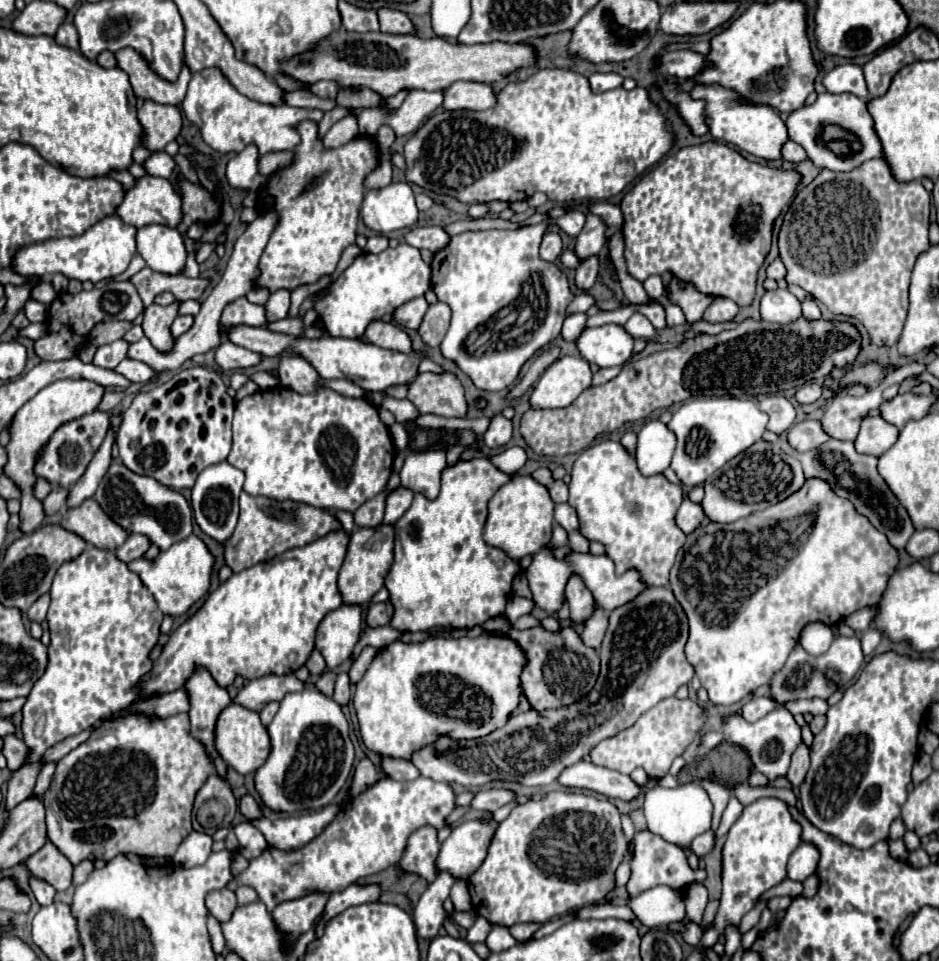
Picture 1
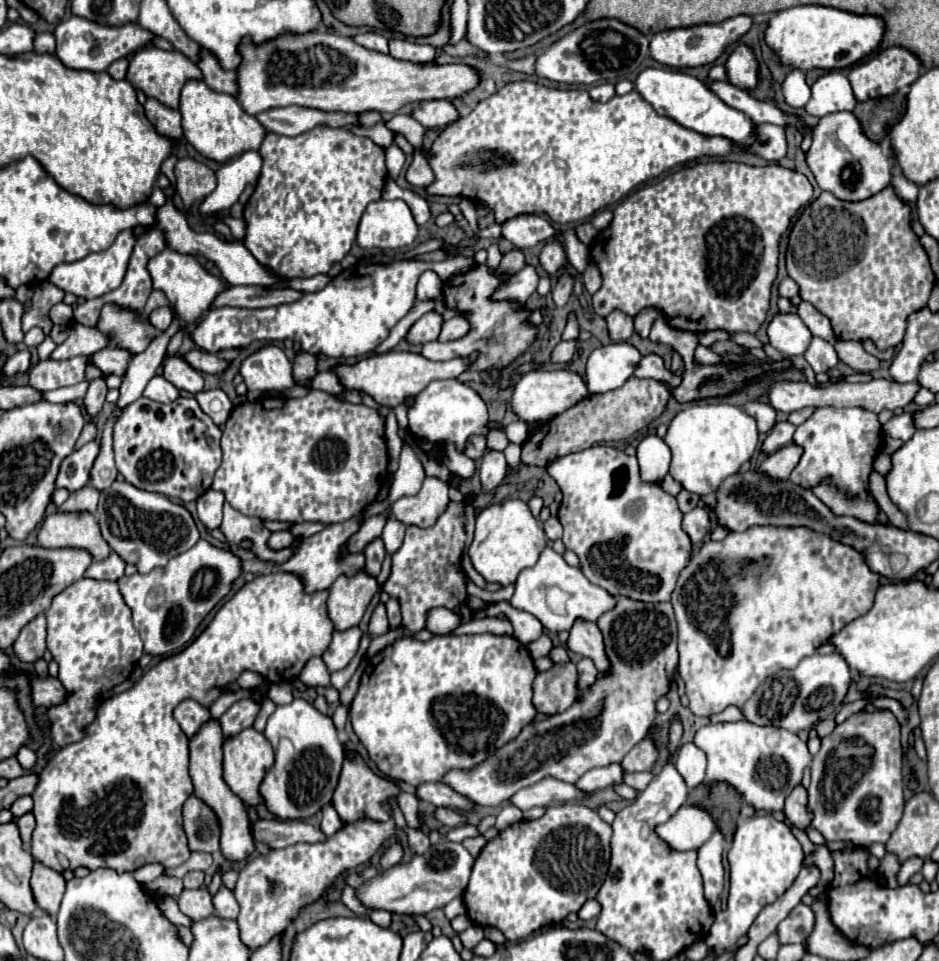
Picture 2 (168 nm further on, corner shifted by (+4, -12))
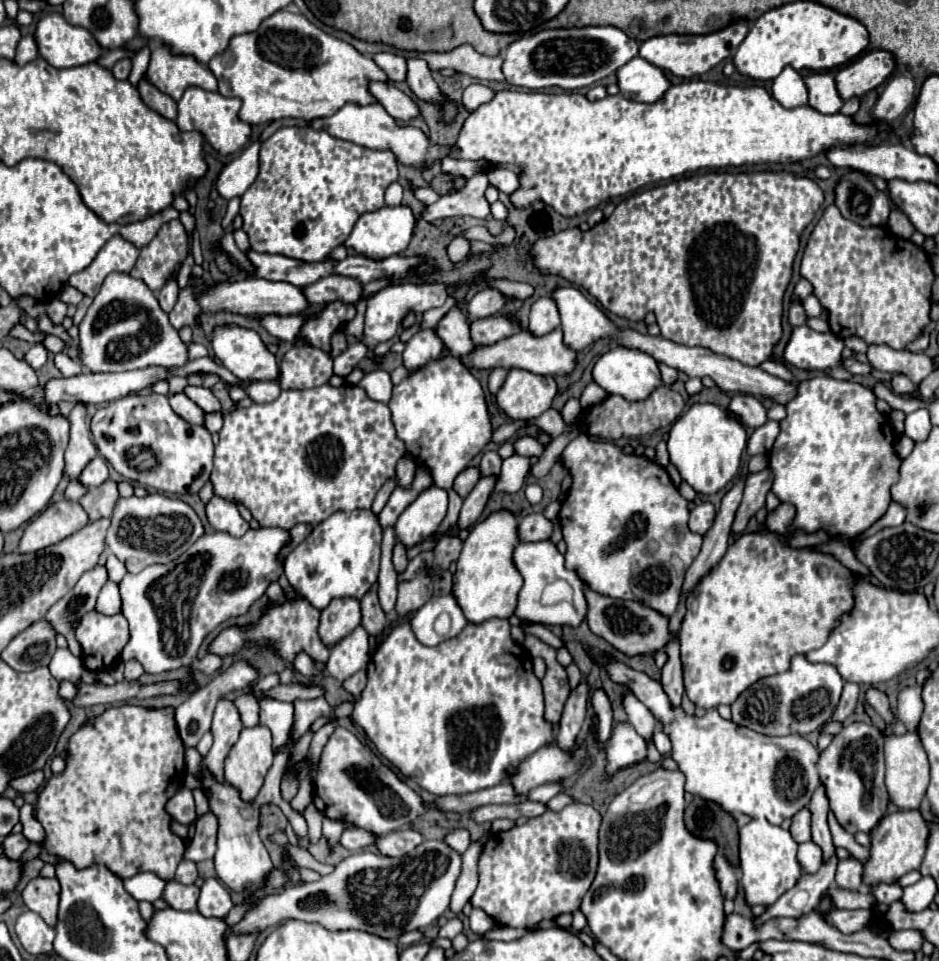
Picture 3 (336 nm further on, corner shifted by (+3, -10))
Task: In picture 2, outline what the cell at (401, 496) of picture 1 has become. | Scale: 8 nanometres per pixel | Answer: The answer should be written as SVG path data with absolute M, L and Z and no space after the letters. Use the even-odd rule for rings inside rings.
M388 518L388 526L384 526L384 534L382 534L382 542L386 546L386 552L392 556L404 540L404 526L400 526L400 522L392 522L392 518Z

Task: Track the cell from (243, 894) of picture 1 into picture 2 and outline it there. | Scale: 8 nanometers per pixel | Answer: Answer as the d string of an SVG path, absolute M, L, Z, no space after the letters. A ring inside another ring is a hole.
M220 886L220 890L212 896L212 904L214 904L214 912L220 918L228 918L234 920L240 906L236 906L236 898L232 894L232 890L228 890L226 886Z

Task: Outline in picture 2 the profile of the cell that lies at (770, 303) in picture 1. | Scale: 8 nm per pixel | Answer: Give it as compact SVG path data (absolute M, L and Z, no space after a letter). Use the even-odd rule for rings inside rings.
M778 314L768 326L770 344L786 356L804 356L812 334L796 314Z

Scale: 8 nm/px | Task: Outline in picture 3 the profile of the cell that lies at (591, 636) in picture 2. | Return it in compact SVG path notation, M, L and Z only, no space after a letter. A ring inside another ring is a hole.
M607 656L605 670L615 684L627 686L653 714L663 722L663 730L673 746L673 760L687 776L685 790L705 800L721 804L723 810L749 814L751 818L765 816L771 824L781 824L799 808L807 806L819 774L815 762L819 750L803 736L761 736L751 728L741 728L733 720L725 720L719 712L707 710L705 716L687 716L683 708L671 708L661 684L643 672Z

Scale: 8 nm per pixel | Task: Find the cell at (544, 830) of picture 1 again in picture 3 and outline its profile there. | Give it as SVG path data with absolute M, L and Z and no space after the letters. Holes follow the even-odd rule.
M577 802L565 806L561 812L545 812L507 832L493 834L479 858L479 886L471 896L471 904L485 910L497 924L511 928L535 926L541 920L555 920L563 912L575 912L597 874L599 826L601 814L593 806Z

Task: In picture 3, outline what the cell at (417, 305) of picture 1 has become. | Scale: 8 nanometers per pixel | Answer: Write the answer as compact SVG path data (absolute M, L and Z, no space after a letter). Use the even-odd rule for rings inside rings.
M453 306L437 322L435 332L453 356L465 356L467 352L471 352L475 348L475 344L471 342L471 336L469 336L469 322L457 306Z

